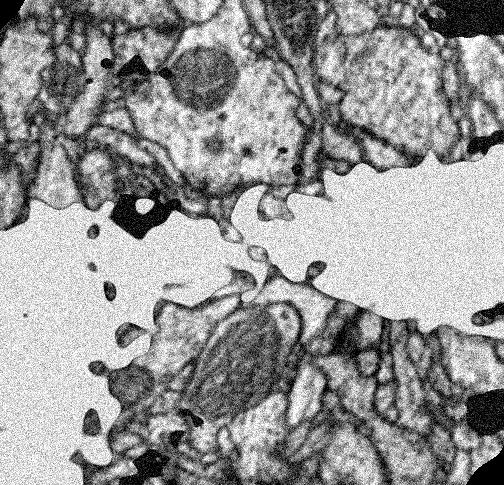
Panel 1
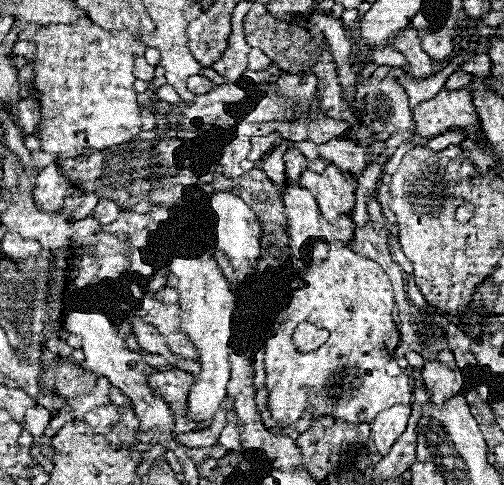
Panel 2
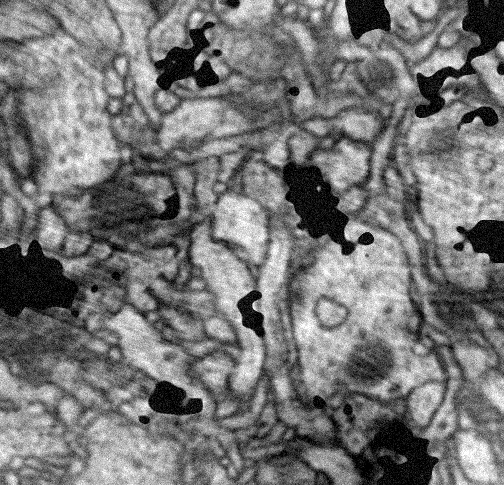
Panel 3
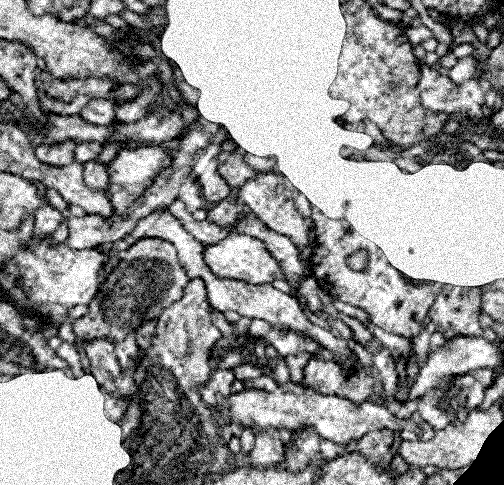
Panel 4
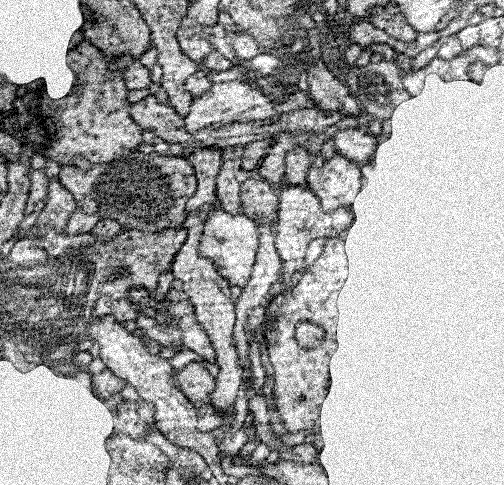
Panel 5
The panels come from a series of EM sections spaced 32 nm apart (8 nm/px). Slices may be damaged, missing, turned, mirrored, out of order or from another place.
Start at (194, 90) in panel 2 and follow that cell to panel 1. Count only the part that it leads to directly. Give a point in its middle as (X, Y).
(367, 361)

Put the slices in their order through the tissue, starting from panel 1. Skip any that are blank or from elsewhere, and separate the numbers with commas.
1, 4, 5, 3, 2

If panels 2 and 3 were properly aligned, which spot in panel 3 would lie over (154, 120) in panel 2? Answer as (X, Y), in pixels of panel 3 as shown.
(129, 151)

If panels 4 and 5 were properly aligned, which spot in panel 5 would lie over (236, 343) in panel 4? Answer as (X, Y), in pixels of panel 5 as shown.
(160, 303)

